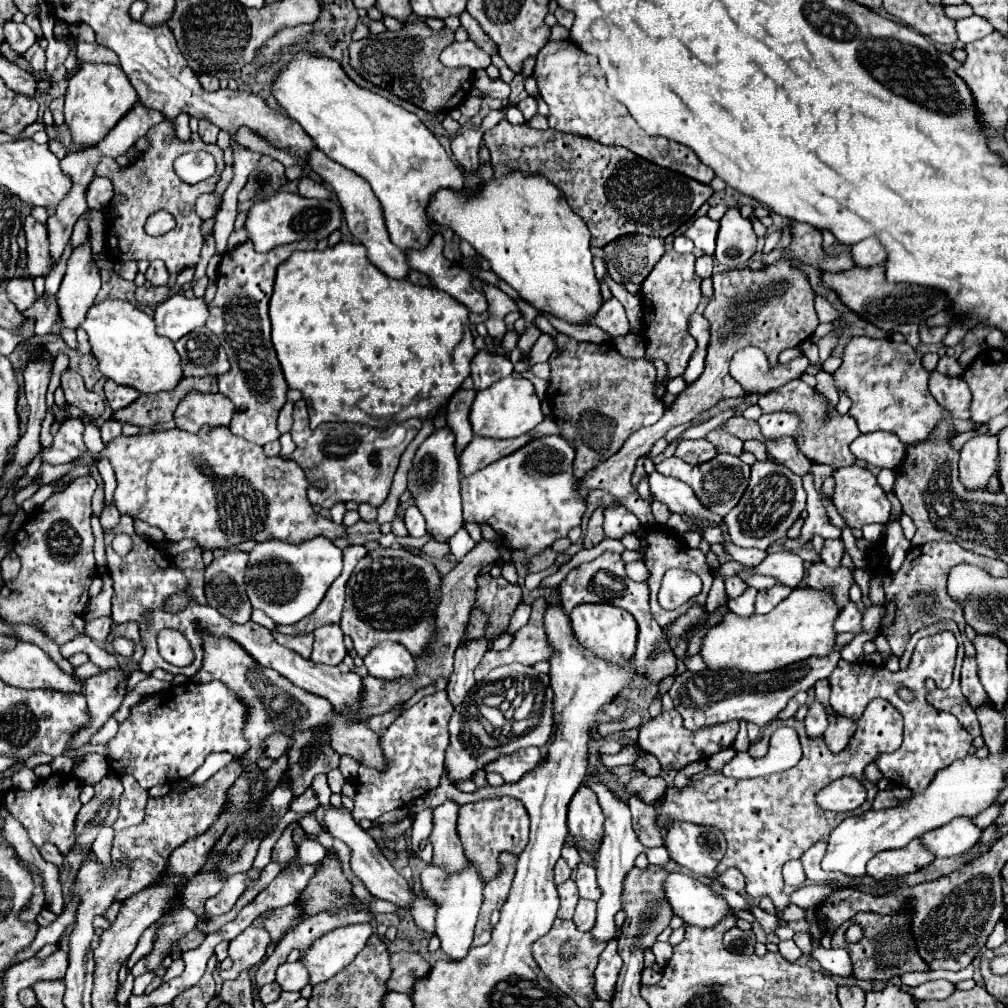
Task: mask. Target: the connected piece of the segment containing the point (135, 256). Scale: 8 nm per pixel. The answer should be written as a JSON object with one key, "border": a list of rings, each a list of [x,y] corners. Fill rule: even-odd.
{"border":[[[160,122],[158,126],[152,126],[148,130],[148,140],[150,140],[150,150],[146,150],[134,164],[126,166],[126,168],[118,168],[118,164],[110,158],[102,158],[100,164],[96,166],[96,176],[108,176],[114,184],[114,192],[124,192],[128,196],[126,204],[114,204],[114,210],[118,214],[118,218],[108,224],[108,254],[114,260],[162,260],[168,268],[168,272],[178,274],[184,268],[196,268],[196,264],[200,262],[200,250],[204,246],[204,236],[200,232],[200,224],[202,220],[196,216],[194,212],[194,202],[200,194],[204,192],[212,192],[216,180],[220,178],[220,172],[224,168],[224,152],[214,146],[214,144],[204,144],[196,134],[192,134],[192,140],[188,144],[180,142],[174,134],[172,134],[172,124],[170,122]],[[190,150],[206,150],[216,158],[216,174],[198,182],[198,184],[188,184],[184,180],[180,180],[180,176],[174,170],[174,160]],[[158,210],[166,210],[174,216],[176,226],[158,236],[152,238],[146,234],[144,224],[146,220],[158,212]]]}

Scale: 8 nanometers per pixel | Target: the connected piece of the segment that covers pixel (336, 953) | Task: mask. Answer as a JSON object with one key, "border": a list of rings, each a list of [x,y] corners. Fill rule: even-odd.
{"border":[[[352,924],[344,928],[334,928],[332,932],[320,936],[320,940],[312,942],[312,948],[308,948],[308,952],[302,952],[298,958],[298,962],[308,966],[310,984],[314,986],[326,982],[344,966],[348,966],[364,948],[370,934],[370,924]]]}

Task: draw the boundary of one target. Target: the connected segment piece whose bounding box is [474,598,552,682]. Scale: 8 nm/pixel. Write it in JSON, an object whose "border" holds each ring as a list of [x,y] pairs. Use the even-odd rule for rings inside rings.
{"border":[[[536,598],[532,602],[532,614],[526,626],[522,626],[516,634],[514,640],[510,644],[508,650],[504,652],[496,652],[496,650],[488,650],[482,658],[482,662],[476,666],[474,676],[476,682],[480,682],[490,670],[498,668],[500,664],[512,664],[512,662],[520,662],[520,664],[536,664],[546,658],[550,658],[550,648],[546,642],[546,632],[542,626],[542,616],[546,610],[548,602],[544,598]]]}

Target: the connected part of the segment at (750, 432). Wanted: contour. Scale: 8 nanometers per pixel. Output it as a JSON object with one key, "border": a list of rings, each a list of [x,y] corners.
{"border":[[[732,416],[728,422],[726,422],[726,430],[742,440],[762,440],[762,434],[760,434],[760,424],[756,420],[748,420],[744,416]]]}

